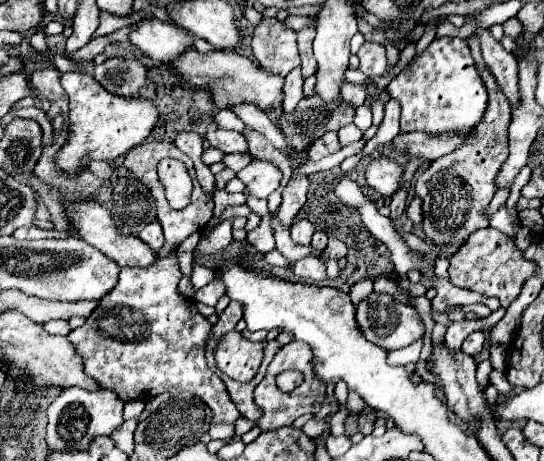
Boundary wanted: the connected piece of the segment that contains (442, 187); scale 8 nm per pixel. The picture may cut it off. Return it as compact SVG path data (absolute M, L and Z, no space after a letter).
M477 34L469 36L467 44L473 52L477 70L489 94L485 116L477 122L475 134L469 136L459 150L433 160L425 168L425 172L419 174L415 180L415 194L423 198L423 224L421 224L423 234L431 242L441 244L441 258L445 260L451 260L453 252L457 252L457 248L461 248L461 244L465 244L465 240L475 230L489 226L487 206L497 190L495 186L497 172L501 170L503 162L509 156L509 150L507 150L507 126L511 120L509 100L503 96L499 84L495 82L493 74L487 70L483 62L483 56L479 50L479 36Z

